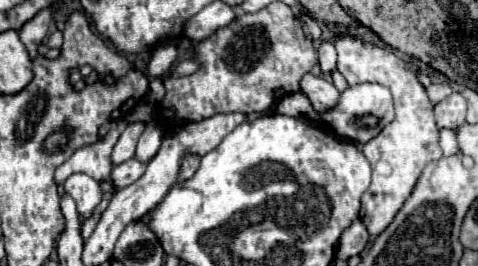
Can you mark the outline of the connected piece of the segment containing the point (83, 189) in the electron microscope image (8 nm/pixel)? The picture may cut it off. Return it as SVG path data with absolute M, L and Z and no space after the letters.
M75 173L65 181L65 191L75 199L79 213L87 219L91 217L93 209L101 203L103 199L103 191L101 191L101 183L95 181L93 177L85 175L85 173Z

